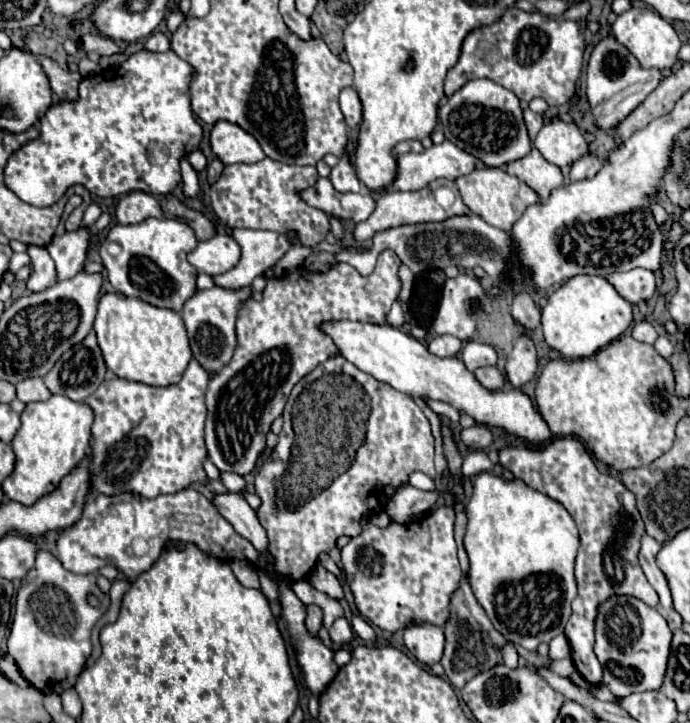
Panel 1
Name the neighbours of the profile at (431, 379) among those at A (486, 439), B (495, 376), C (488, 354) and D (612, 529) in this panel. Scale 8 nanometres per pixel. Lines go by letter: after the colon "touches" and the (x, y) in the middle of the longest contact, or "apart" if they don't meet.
A: touches (484, 424)
B: touches (483, 385)
C: touches (464, 365)
D: touches (539, 444)

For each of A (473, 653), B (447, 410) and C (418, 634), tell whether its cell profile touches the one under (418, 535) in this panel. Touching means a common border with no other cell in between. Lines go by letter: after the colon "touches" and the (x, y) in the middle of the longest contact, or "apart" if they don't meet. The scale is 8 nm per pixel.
A: touches (449, 601)
B: apart
C: touches (422, 622)

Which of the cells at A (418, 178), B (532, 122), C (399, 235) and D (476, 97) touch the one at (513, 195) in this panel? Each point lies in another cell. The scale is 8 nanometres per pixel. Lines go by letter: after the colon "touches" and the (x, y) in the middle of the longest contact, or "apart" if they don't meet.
A: touches (466, 173)
B: apart
C: touches (489, 223)
D: touches (493, 166)

